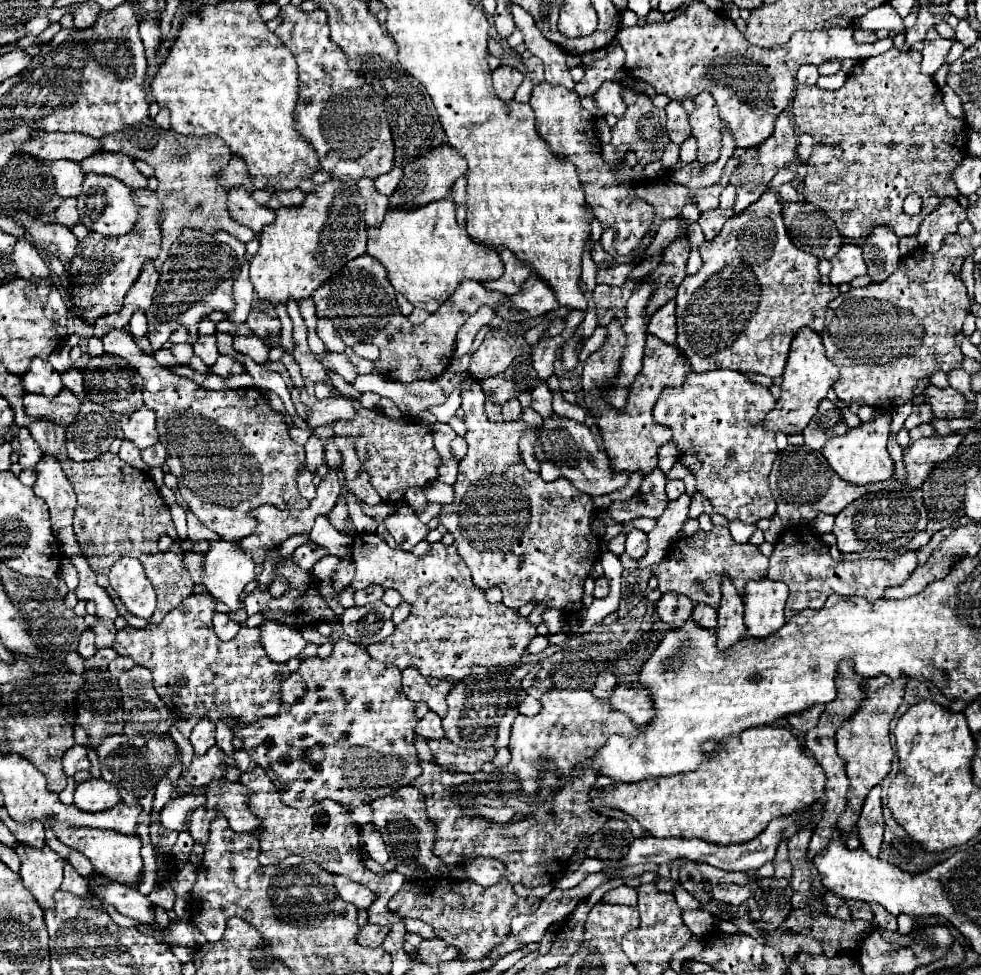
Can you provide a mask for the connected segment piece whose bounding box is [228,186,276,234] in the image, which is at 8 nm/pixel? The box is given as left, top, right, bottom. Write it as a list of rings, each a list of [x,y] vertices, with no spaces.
[[[244,188],[228,190],[228,212],[234,222],[252,228],[256,234],[276,218],[276,212],[258,204]]]

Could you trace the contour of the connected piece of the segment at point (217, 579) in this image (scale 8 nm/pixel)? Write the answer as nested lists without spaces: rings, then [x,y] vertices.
[[[210,542],[204,556],[204,576],[202,586],[220,602],[224,602],[232,612],[240,608],[240,594],[246,584],[256,578],[254,560],[250,554],[242,552],[236,542]]]

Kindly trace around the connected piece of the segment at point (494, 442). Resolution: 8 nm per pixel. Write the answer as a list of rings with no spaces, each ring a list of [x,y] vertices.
[[[474,378],[462,384],[462,410],[466,424],[466,456],[458,462],[458,480],[454,484],[456,500],[450,506],[442,506],[438,520],[456,538],[454,546],[466,566],[472,572],[474,584],[480,588],[500,586],[504,592],[504,606],[518,610],[520,606],[534,602],[548,608],[564,610],[572,602],[580,602],[582,584],[588,578],[594,562],[600,556],[600,536],[592,530],[592,518],[598,510],[592,506],[588,494],[578,492],[570,480],[558,478],[544,482],[540,474],[530,472],[518,458],[518,440],[527,430],[540,431],[539,426],[526,422],[500,422],[492,424],[484,414],[484,392]]]

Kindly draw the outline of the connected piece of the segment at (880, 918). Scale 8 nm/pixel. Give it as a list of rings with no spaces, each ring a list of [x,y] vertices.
[[[878,904],[872,906],[872,912],[874,912],[874,922],[876,922],[880,928],[890,930],[890,932],[896,930],[896,918],[894,918],[892,914],[888,914],[888,912],[886,912],[884,908],[880,908]]]

